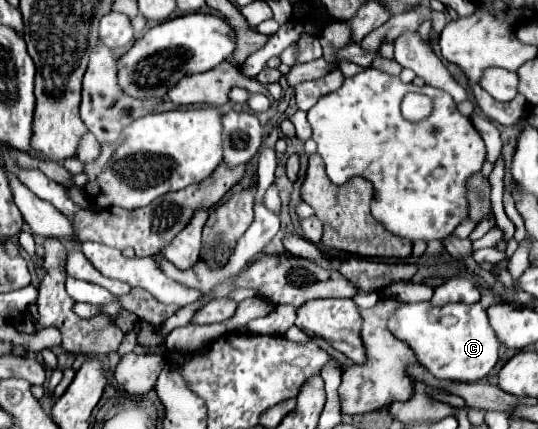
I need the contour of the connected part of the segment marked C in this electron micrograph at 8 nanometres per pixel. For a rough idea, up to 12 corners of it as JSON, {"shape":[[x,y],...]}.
{"shape":[[405,304],[393,334],[441,380],[477,382],[499,342],[477,304]]}

